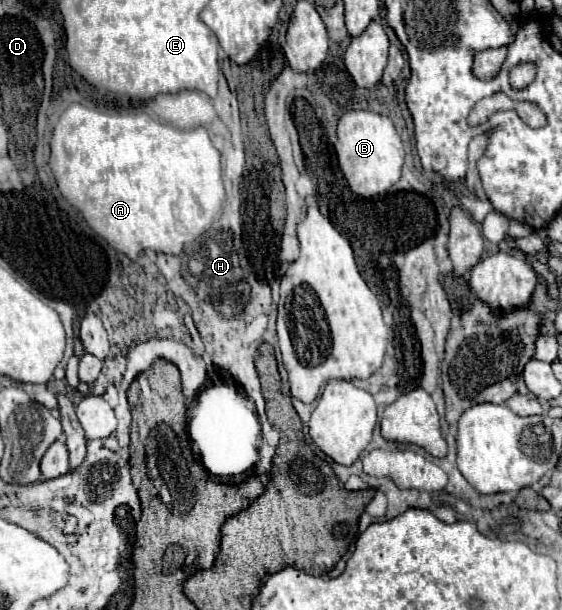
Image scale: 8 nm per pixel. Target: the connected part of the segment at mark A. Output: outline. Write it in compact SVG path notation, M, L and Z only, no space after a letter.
M71 104L59 118L53 138L51 138L51 158L49 158L49 166L53 170L53 176L57 180L59 192L65 196L65 200L75 206L83 218L87 220L87 224L99 234L103 236L115 250L127 254L131 260L137 260L137 256L151 248L155 252L175 252L179 254L183 250L185 244L193 242L197 236L201 236L207 228L211 228L211 224L223 214L223 204L225 204L225 186L223 186L223 176L221 176L221 154L219 150L211 144L209 132L205 132L207 128L199 126L199 128L191 128L191 130L181 130L169 124L163 124L159 120L153 120L149 114L103 114L97 110L91 110L83 104Z

